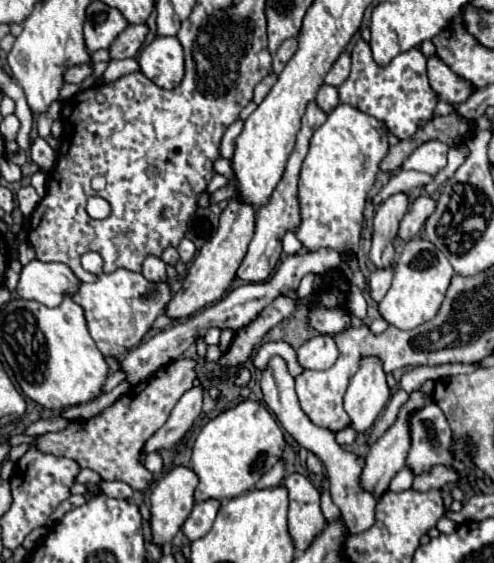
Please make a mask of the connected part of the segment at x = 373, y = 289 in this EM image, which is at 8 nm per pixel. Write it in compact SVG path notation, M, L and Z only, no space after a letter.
M394 263L386 269L374 269L370 273L368 285L370 285L370 295L372 295L374 301L380 301L388 293L388 289L392 285L392 279L394 279Z

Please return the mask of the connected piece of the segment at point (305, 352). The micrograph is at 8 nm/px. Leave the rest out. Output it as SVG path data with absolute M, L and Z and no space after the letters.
M316 335L298 349L298 363L304 369L330 369L338 359L338 347L330 335Z

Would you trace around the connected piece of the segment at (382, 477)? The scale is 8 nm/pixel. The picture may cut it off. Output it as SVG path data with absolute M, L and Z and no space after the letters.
M414 391L410 393L410 399L408 403L400 409L400 415L396 419L396 423L370 447L368 455L366 455L366 465L364 465L364 471L360 475L360 485L364 491L368 493L374 493L374 497L382 497L382 493L388 491L388 485L390 481L394 479L394 473L398 473L398 469L404 467L404 461L406 461L406 455L408 455L408 449L410 449L410 435L408 435L408 415L420 407L424 407L426 403L430 403L430 399L426 399L422 393Z

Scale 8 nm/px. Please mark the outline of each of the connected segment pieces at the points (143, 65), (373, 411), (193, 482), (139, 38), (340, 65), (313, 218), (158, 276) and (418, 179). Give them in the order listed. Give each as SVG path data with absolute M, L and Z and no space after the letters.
M156 37L138 55L140 71L158 87L174 89L184 77L184 53L176 37Z
M362 357L358 371L350 377L348 391L344 395L344 409L352 419L352 427L358 433L368 431L376 417L384 411L390 399L386 385L386 373L378 357Z
M176 465L172 467L154 487L150 501L152 501L152 519L150 519L150 527L152 527L152 537L154 543L158 545L166 545L174 539L174 535L180 531L182 523L186 521L186 517L190 515L192 507L194 507L194 489L198 485L198 475L184 465Z
M140 23L140 25L128 25L118 39L114 41L114 45L110 47L110 55L112 59L128 59L128 57L136 57L144 39L148 35L148 25Z
M342 53L338 59L336 59L336 63L332 65L332 69L328 71L328 75L326 75L326 83L328 85L334 85L334 87L340 87L344 81L346 81L346 77L350 75L350 53Z
M340 103L326 119L324 125L320 125L312 139L310 139L310 151L304 159L300 183L298 183L298 203L300 203L300 225L296 231L296 237L302 241L302 245L308 251L316 251L322 247L330 247L340 251L342 259L354 271L354 283L364 289L364 275L358 263L358 241L360 241L362 229L362 213L366 207L366 195L374 185L378 163L388 153L388 129L374 117Z
M146 257L142 263L142 275L148 281L164 281L166 279L166 263L160 257Z
M400 169L400 173L392 175L392 179L388 181L388 185L384 185L372 199L372 205L380 205L384 199L388 199L392 193L398 191L410 191L414 187L422 187L428 181L432 181L432 177L428 177L426 173L418 173L418 171L408 171L408 169Z

